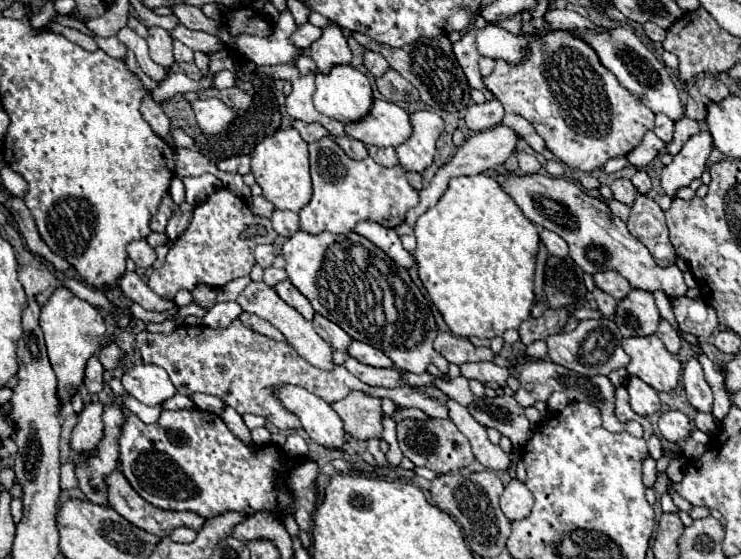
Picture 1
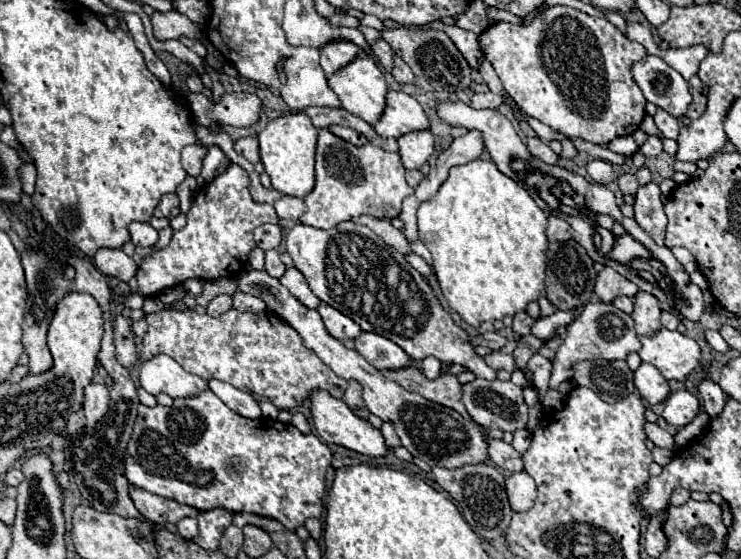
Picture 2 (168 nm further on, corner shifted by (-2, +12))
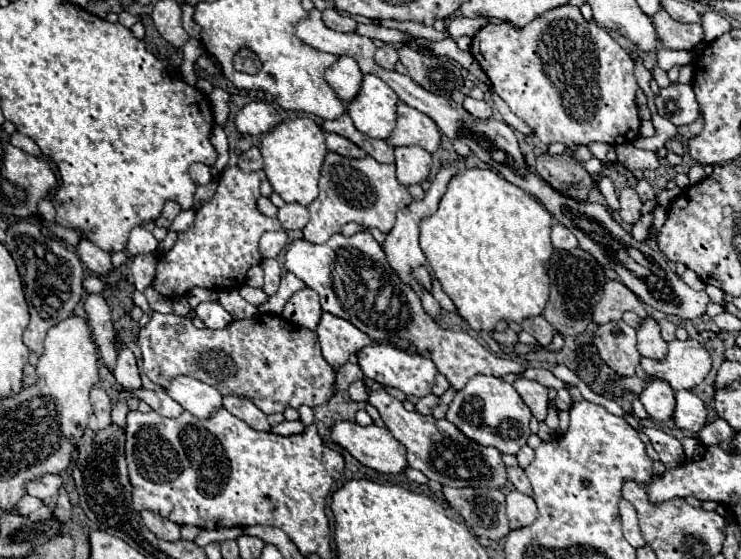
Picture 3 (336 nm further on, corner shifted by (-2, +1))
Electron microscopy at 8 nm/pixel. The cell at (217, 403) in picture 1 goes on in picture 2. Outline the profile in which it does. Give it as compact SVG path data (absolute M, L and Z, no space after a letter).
M210 380L208 386L236 414L240 414L244 418L250 418L250 420L258 420L262 416L260 406L250 392L238 390L232 384L226 384L226 382L220 382L220 380Z

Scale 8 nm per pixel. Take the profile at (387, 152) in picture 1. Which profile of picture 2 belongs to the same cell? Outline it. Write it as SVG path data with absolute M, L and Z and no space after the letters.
M310 106L310 108L306 108L304 112L310 116L310 120L312 120L312 124L314 124L316 128L328 128L328 126L332 126L332 124L348 126L348 128L352 128L352 130L364 134L374 146L380 146L380 148L384 148L384 150L388 150L388 152L398 152L398 144L396 144L394 138L388 140L388 138L378 136L376 130L374 130L368 122L364 122L362 118L358 118L358 116L350 114L350 112L346 112L344 108L316 108L316 106Z

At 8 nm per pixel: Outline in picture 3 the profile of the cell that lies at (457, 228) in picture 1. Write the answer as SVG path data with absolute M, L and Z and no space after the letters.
M464 169L450 179L438 211L422 219L420 247L444 293L456 305L456 313L470 325L470 329L492 331L498 321L522 323L528 317L542 315L550 285L546 269L546 261L552 255L550 229L552 215L522 189L508 183L492 169Z

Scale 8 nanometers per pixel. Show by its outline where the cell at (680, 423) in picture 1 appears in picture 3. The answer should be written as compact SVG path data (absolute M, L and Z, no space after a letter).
M678 391L676 393L676 409L674 409L674 421L678 429L698 433L706 425L706 407L704 403L690 391Z

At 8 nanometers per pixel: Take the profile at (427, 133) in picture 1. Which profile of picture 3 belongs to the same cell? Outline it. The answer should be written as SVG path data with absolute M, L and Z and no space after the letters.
M396 147L396 179L402 185L414 185L428 179L432 157L422 147Z

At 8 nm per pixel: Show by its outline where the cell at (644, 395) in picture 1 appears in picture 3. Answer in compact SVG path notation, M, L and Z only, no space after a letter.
M652 379L638 399L654 421L668 421L674 413L674 389L662 379Z

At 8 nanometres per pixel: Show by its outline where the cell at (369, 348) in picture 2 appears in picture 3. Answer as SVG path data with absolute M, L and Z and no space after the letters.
M368 345L368 347L360 349L358 365L368 379L372 379L384 387L396 387L396 389L404 391L406 395L414 395L414 397L428 395L432 391L434 377L438 375L438 369L434 367L434 363L430 359L420 357L416 353L406 353L392 345Z

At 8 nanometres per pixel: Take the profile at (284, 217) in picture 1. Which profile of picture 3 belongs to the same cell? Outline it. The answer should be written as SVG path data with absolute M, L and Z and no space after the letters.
M288 203L278 209L278 219L286 231L302 229L308 223L308 209L300 203Z

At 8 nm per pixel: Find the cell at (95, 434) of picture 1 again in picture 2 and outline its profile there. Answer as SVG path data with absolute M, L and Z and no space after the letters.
M96 382L88 384L86 390L84 390L84 394L86 394L86 398L84 398L86 424L94 426L108 412L110 394L108 394L108 388L104 384L96 384Z

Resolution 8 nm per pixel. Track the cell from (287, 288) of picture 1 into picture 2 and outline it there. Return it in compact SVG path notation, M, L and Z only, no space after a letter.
M288 268L286 274L280 278L280 282L282 282L282 284L290 290L290 294L292 294L294 298L298 298L306 308L318 308L320 300L312 294L312 290L310 290L310 286L308 286L308 282L306 282L306 278L302 276L300 270Z

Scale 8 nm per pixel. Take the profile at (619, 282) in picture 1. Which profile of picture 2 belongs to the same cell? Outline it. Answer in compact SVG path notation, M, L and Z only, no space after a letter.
M608 266L598 274L596 286L594 286L596 296L598 296L602 302L606 302L606 304L612 304L612 300L618 298L618 296L628 296L628 298L632 298L632 296L638 294L638 290L640 290L640 288L638 288L634 282L626 280L624 276L620 276L616 270L612 270L612 268L608 268Z

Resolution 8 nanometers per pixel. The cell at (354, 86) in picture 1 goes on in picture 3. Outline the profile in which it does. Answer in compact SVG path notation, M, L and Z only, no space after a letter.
M364 75L358 95L348 103L354 127L368 137L388 139L396 123L398 95L376 75Z

